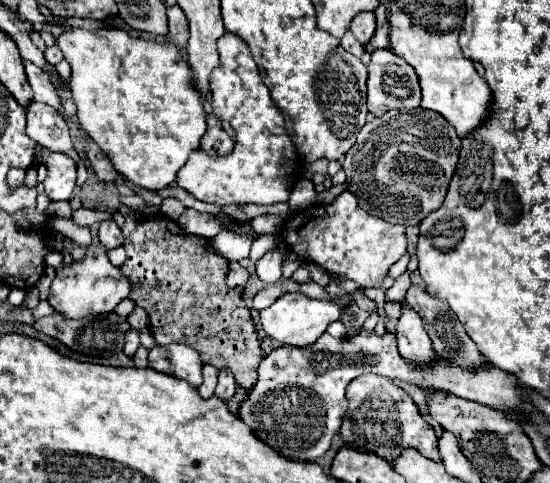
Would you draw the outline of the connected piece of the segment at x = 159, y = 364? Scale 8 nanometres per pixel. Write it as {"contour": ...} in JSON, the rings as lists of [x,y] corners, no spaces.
{"contour":[[[185,344],[155,346],[149,350],[149,368],[187,380],[193,388],[201,384],[201,366],[199,352]]]}

